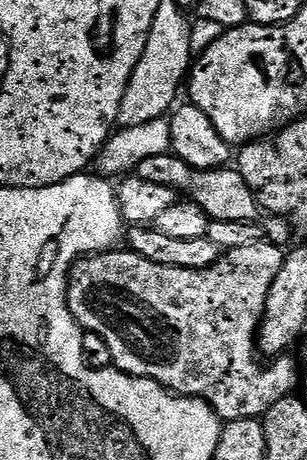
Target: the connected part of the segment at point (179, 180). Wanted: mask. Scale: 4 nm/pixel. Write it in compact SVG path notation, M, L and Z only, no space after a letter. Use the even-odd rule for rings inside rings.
M169 152L155 154L155 158L146 158L139 162L136 176L143 178L143 182L155 182L168 188L176 188L178 193L187 194L188 199L208 214L210 220L247 220L256 221L259 215L257 199L251 194L247 182L232 167L213 168L209 172L199 172L178 156Z

